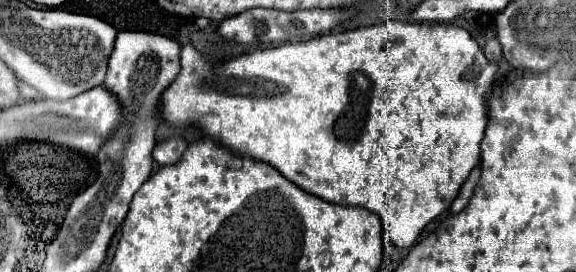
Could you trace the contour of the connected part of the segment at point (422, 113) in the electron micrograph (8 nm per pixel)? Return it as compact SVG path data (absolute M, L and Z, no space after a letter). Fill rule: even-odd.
M381 23L373 27L361 27L355 31L331 33L323 37L315 37L299 43L285 43L279 47L269 47L263 51L253 51L247 55L239 55L221 65L213 65L201 57L189 43L183 43L183 63L177 79L161 97L161 117L171 125L185 127L197 125L203 135L217 139L221 145L231 151L249 155L257 161L271 163L283 177L305 189L307 193L321 197L327 203L335 205L361 205L369 211L375 211L383 221L384 243L395 243L399 249L411 247L423 227L433 221L437 215L447 211L457 197L461 185L467 181L469 173L481 163L481 141L485 137L487 113L485 113L485 93L495 81L497 65L491 65L483 55L481 47L475 39L461 27L451 23ZM215 79L215 85L207 85L207 81Z

